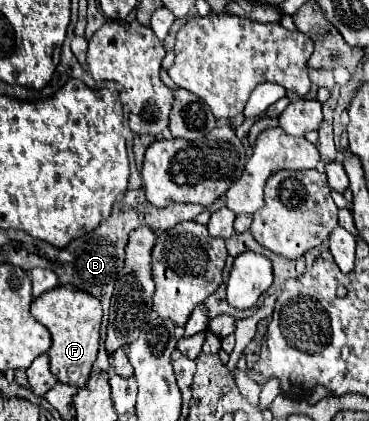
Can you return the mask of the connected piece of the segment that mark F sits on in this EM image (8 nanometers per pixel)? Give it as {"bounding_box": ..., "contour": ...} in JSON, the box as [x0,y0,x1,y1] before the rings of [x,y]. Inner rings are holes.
{"bounding_box":[31,286,101,388],"contour":[[[57,286],[33,300],[31,314],[51,332],[53,344],[49,348],[49,358],[51,358],[53,376],[59,382],[83,388],[89,380],[99,350],[101,302],[83,290],[71,286]]]}

